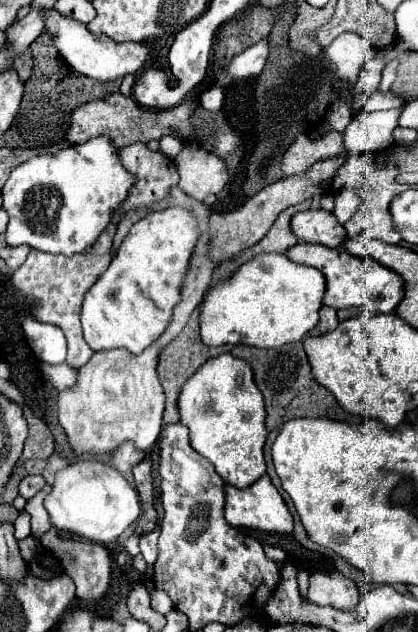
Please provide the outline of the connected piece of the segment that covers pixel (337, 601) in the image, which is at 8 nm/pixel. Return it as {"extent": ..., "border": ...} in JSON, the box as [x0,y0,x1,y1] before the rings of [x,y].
{"extent":[307,573,359,609],"border":[[[313,573],[309,579],[307,599],[317,605],[333,605],[339,609],[351,609],[359,603],[359,587],[345,579],[341,573]]]}

